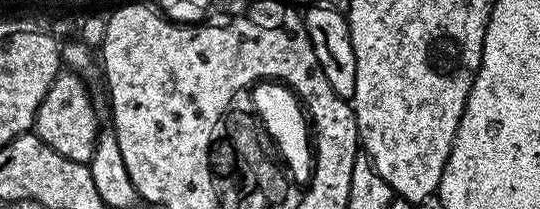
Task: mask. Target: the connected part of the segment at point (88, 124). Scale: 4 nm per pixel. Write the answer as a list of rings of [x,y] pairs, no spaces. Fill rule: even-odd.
[[[60,72],[55,77],[49,92],[45,92],[45,100],[41,100],[41,108],[37,108],[34,134],[53,152],[65,156],[74,162],[90,163],[95,142],[99,139],[101,123],[95,115],[95,106],[91,103],[91,94],[75,72]]]

